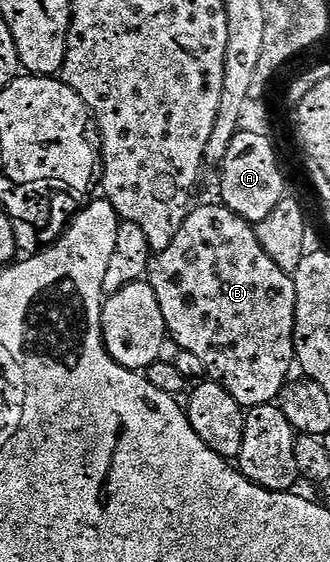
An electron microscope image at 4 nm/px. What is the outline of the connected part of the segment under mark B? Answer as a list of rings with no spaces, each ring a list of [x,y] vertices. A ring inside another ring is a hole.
[[[224,205],[216,206],[194,206],[186,214],[179,233],[175,233],[175,241],[171,241],[171,245],[167,245],[167,249],[158,251],[152,256],[147,272],[147,282],[151,285],[151,289],[155,289],[155,297],[159,299],[159,309],[163,309],[163,321],[165,322],[168,338],[174,339],[178,343],[180,350],[193,353],[199,357],[199,361],[202,362],[204,367],[204,374],[212,382],[217,383],[223,389],[227,389],[227,393],[231,393],[231,397],[235,397],[235,401],[241,404],[242,408],[262,407],[263,404],[273,403],[278,398],[282,387],[287,382],[285,374],[288,373],[289,366],[292,368],[295,363],[293,353],[295,285],[293,284],[292,274],[279,269],[279,265],[275,265],[275,261],[271,261],[271,257],[267,257],[267,253],[257,240],[254,224],[248,223],[246,219],[239,217],[235,213],[231,213],[231,209],[227,209]]]

